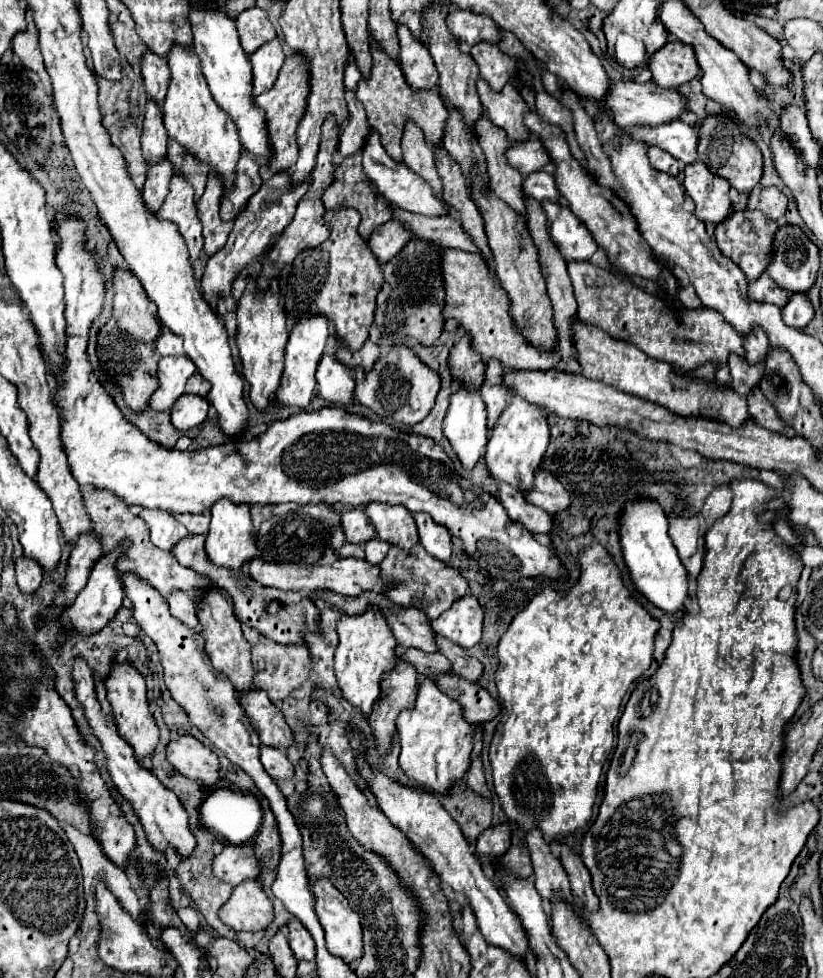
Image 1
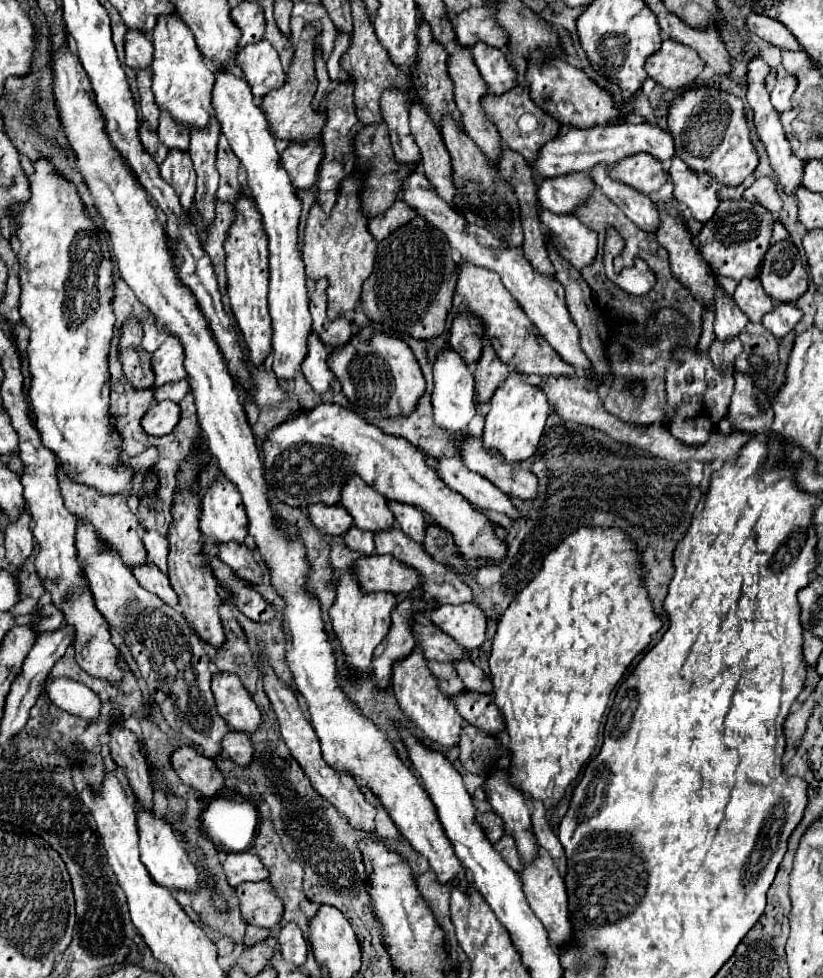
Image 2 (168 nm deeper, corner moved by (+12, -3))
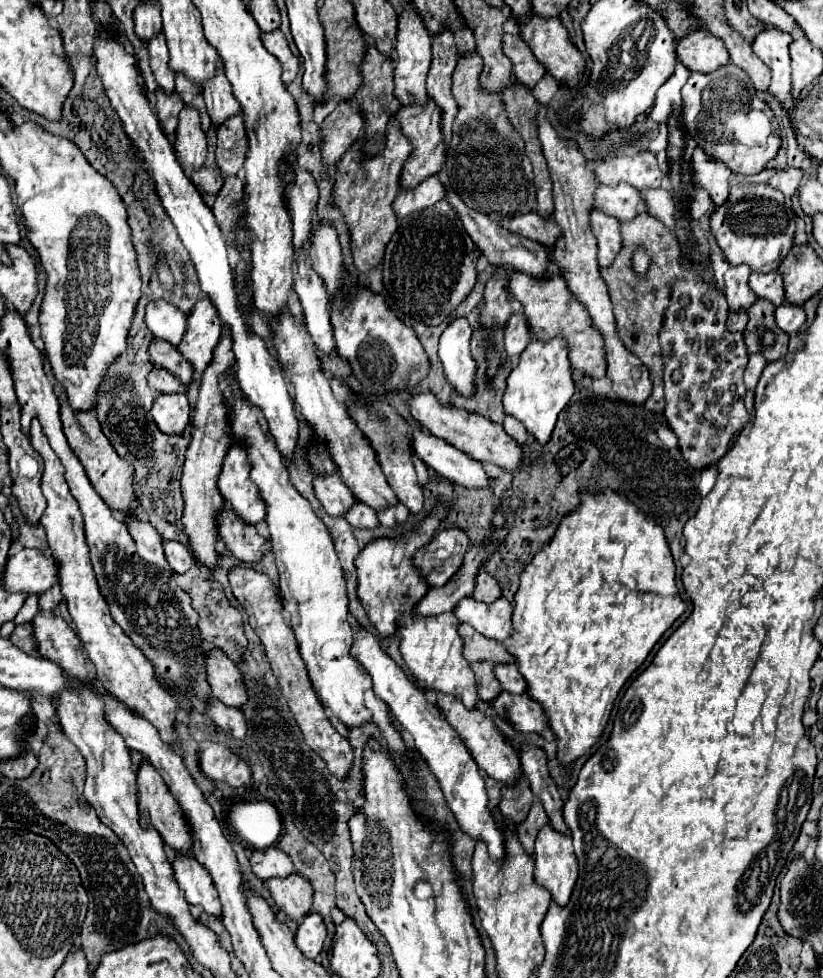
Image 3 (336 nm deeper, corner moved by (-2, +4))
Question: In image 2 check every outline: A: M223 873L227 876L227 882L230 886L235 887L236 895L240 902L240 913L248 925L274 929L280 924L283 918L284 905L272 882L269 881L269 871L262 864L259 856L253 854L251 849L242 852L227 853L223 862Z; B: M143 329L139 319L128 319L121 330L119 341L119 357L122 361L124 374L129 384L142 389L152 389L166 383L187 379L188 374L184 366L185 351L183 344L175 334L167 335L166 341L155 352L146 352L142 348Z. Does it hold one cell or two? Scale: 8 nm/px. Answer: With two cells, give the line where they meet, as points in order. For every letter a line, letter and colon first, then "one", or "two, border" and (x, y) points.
A: two, border (268, 879), (242, 881), (235, 887)
B: two, border (151, 353), (150, 366), (154, 374), (153, 387)

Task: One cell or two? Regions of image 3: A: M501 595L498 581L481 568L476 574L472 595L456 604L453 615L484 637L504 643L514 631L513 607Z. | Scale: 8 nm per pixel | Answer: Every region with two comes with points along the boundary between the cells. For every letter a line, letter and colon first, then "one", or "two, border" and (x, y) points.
A: two, border (471, 595), (476, 600), (483, 602), (491, 602), (500, 597)

